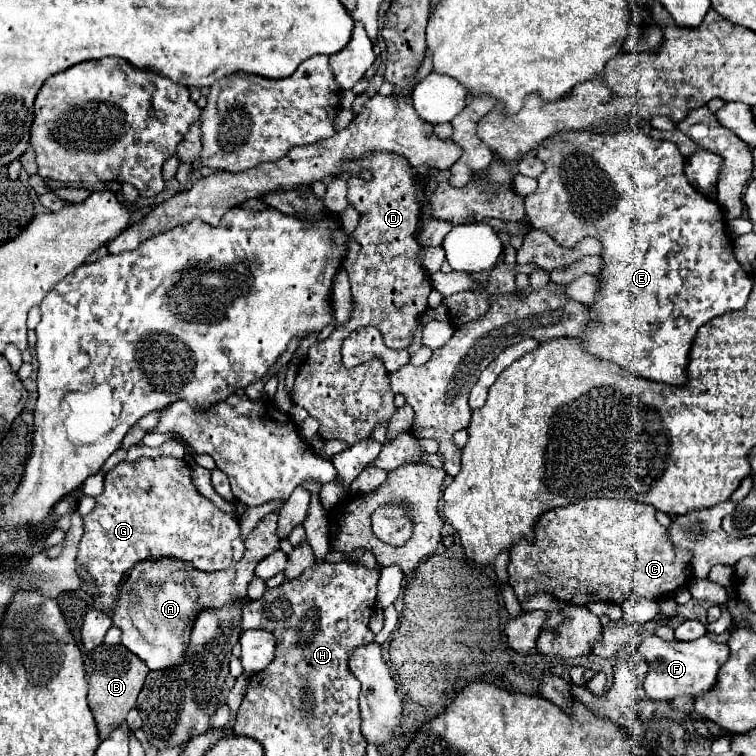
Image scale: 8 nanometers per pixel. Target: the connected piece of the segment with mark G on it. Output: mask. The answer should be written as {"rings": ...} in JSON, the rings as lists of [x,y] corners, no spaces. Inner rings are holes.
{"rings":[[[139,457],[137,461],[123,461],[115,465],[109,473],[105,473],[105,489],[97,497],[95,509],[83,519],[83,523],[85,533],[79,541],[77,565],[83,567],[95,581],[97,601],[93,607],[103,613],[113,611],[115,599],[119,595],[119,583],[139,561],[175,557],[191,563],[199,571],[221,571],[229,569],[245,553],[239,521],[203,497],[191,481],[191,469],[187,461],[175,457]]]}

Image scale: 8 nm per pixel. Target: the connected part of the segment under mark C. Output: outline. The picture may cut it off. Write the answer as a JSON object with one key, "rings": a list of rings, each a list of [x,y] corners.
{"rings":[[[583,499],[541,515],[535,525],[535,541],[519,541],[511,549],[509,585],[519,603],[525,603],[539,591],[571,605],[589,605],[593,601],[623,603],[633,595],[661,601],[689,585],[693,575],[691,557],[691,551],[673,545],[667,529],[655,519],[655,509],[651,505],[627,499]]]}

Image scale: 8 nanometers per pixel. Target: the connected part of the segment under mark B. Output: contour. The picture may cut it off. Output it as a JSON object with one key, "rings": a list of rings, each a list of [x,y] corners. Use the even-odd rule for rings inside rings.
{"rings":[[[99,645],[95,651],[85,655],[85,673],[89,679],[89,707],[97,721],[101,739],[107,739],[117,729],[127,713],[137,705],[137,695],[145,683],[149,667],[123,645]]]}

